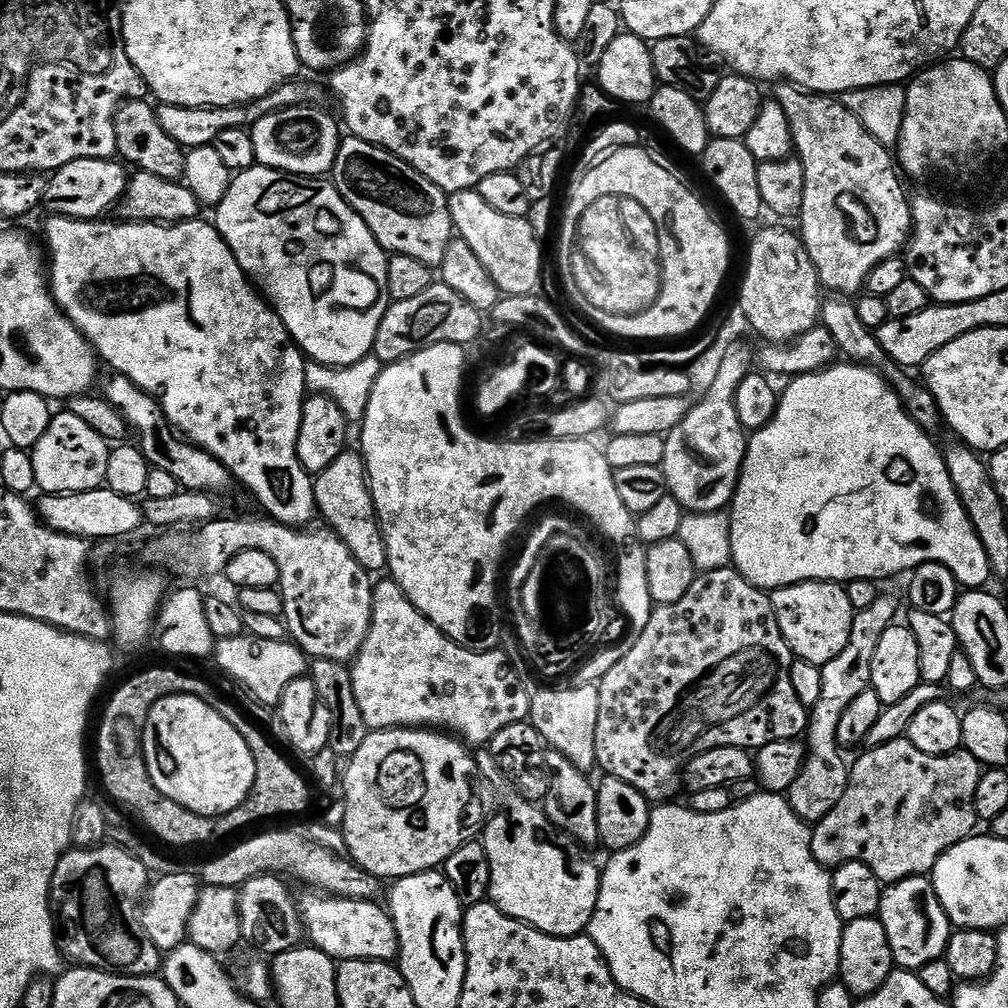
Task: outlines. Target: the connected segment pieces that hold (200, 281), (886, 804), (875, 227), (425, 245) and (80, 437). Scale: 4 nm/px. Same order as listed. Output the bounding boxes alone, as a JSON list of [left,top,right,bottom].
[[44,216,318,528],[811,738,981,886],[774,82,912,298],[330,134,454,268],[30,410,109,496]]

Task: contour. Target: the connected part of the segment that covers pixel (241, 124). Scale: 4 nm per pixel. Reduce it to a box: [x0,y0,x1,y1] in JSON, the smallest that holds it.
[156,82,324,150]

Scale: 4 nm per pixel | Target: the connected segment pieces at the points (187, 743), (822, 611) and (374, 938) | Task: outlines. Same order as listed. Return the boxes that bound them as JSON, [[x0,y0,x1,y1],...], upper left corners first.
[[144,696,256,816],[770,580,854,666],[298,890,400,962]]

